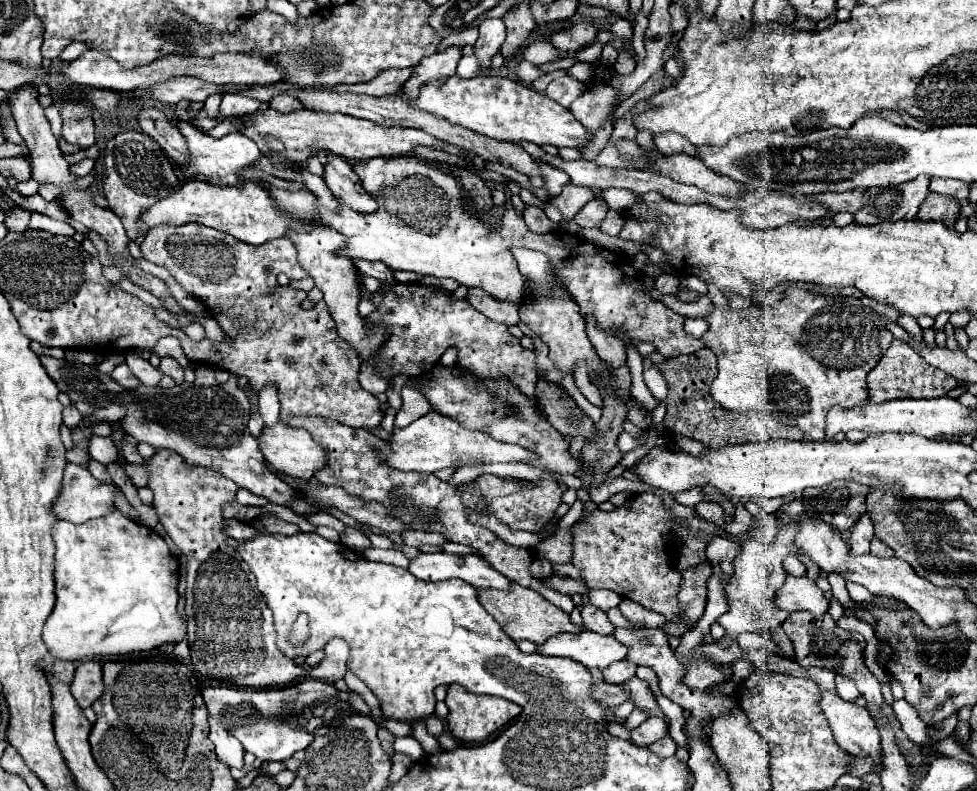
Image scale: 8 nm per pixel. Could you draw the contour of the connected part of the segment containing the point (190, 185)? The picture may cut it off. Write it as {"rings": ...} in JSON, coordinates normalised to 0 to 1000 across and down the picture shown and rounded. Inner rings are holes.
{"rings":[[[254,210],[250,212],[250,217],[246,217],[246,230],[248,235],[217,235],[211,230],[186,230],[186,235],[178,243],[174,243],[168,253],[162,253],[160,258],[156,258],[151,265],[145,268],[145,281],[149,283],[151,291],[156,291],[158,286],[164,283],[178,283],[178,286],[186,286],[192,281],[203,281],[209,286],[215,286],[219,291],[231,293],[235,298],[240,298],[242,303],[248,303],[252,308],[270,308],[272,303],[285,301],[285,298],[293,298],[293,288],[301,286],[305,291],[309,291],[309,283],[305,283],[303,278],[289,273],[282,263],[280,263],[280,253],[274,248],[274,243],[270,240],[268,233],[264,233],[264,228],[268,230],[276,230],[285,238],[311,238],[305,230],[295,230],[295,228],[287,228],[282,230],[280,223],[272,223],[268,220],[268,215]]]}

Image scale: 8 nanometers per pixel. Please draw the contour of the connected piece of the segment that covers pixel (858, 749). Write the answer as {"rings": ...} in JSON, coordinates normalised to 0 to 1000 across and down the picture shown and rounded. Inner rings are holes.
{"rings":[[[841,875],[841,885],[839,885],[839,895],[843,900],[843,905],[847,908],[847,915],[854,925],[854,933],[858,938],[858,943],[862,948],[866,948],[870,956],[874,958],[890,958],[895,976],[899,979],[903,973],[903,943],[901,943],[901,925],[893,910],[893,905],[888,903],[886,895],[880,895],[876,890],[864,887],[858,877],[852,875]]]}

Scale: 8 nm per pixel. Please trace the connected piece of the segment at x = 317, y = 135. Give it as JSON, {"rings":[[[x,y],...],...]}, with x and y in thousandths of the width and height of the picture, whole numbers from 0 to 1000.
{"rings":[[[274,137],[274,142],[270,142],[270,144],[262,142],[260,147],[250,147],[250,152],[252,152],[250,169],[256,172],[268,192],[272,192],[272,180],[268,172],[278,169],[280,174],[285,174],[293,185],[291,197],[295,202],[303,202],[309,207],[317,197],[323,197],[325,190],[350,197],[358,205],[371,205],[371,202],[385,200],[385,197],[405,197],[405,195],[416,197],[426,185],[444,185],[444,187],[454,190],[459,195],[475,197],[473,187],[469,187],[465,182],[456,182],[456,180],[452,180],[432,164],[409,162],[409,159],[389,159],[379,152],[358,149],[354,144],[334,144],[334,142],[328,144],[328,142],[317,142],[317,139],[303,139],[303,142],[295,142],[295,144],[285,144],[282,139]]]}

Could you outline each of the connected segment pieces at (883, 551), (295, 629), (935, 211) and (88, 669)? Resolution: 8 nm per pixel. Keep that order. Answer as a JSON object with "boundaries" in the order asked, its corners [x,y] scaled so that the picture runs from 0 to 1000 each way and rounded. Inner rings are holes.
{"boundaries":[[[[895,680],[895,683],[893,683],[893,690],[890,690],[890,700],[902,705],[911,705],[915,703],[915,697],[911,690],[903,688],[903,683]]],[[[307,776],[297,796],[297,814],[311,814],[315,809],[317,799],[315,799],[315,779],[313,776]]],[[[952,243],[942,260],[938,278],[942,278],[942,281],[964,281],[968,288],[976,288],[981,260],[983,260],[983,255],[976,248]]],[[[102,834],[80,837],[78,839],[78,855],[76,855],[72,872],[74,872],[74,880],[78,882],[78,887],[84,898],[94,893],[94,887],[100,885],[106,875],[104,837]]]]}

